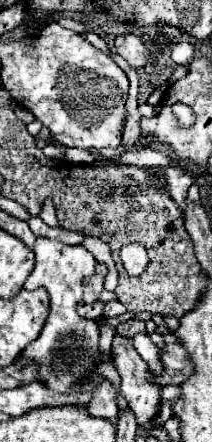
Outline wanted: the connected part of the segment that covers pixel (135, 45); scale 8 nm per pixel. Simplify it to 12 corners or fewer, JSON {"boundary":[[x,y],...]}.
{"boundary":[[138,36],[114,40],[116,52],[134,68],[146,64],[146,48]]}

